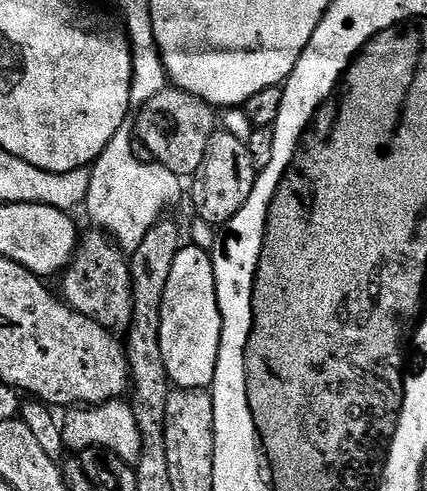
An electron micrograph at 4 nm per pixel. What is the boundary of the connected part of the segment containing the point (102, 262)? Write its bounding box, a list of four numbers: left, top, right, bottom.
[60,229,133,328]

